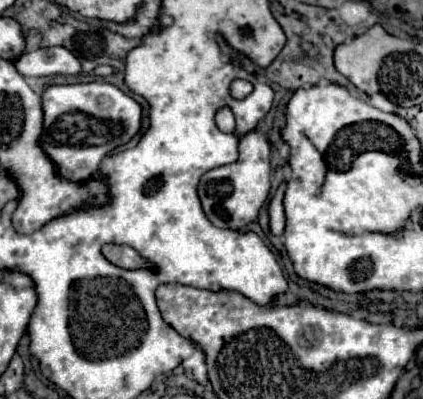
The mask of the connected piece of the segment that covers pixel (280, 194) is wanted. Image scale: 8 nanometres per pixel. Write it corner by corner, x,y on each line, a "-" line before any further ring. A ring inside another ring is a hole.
282,183
277,191
275,191
275,195
271,197
271,201
269,201
269,227
271,227
271,233
273,235
283,235
286,218
283,206
283,198
286,190
287,183

